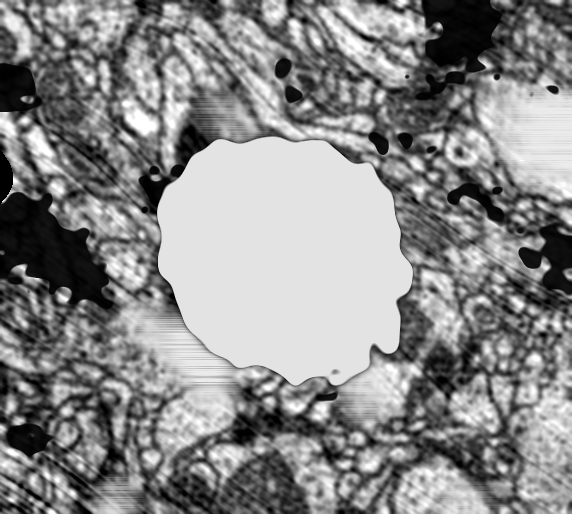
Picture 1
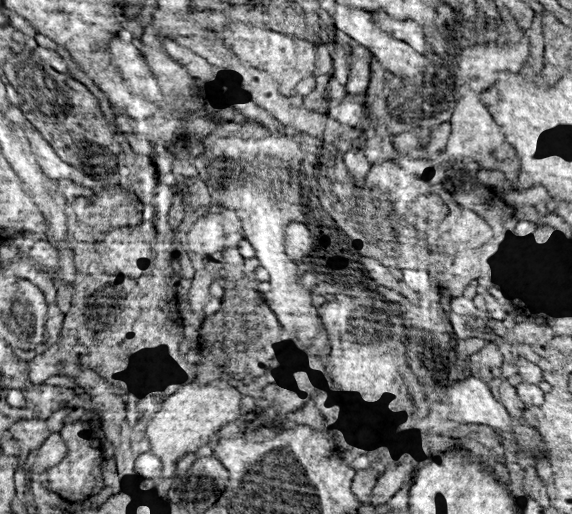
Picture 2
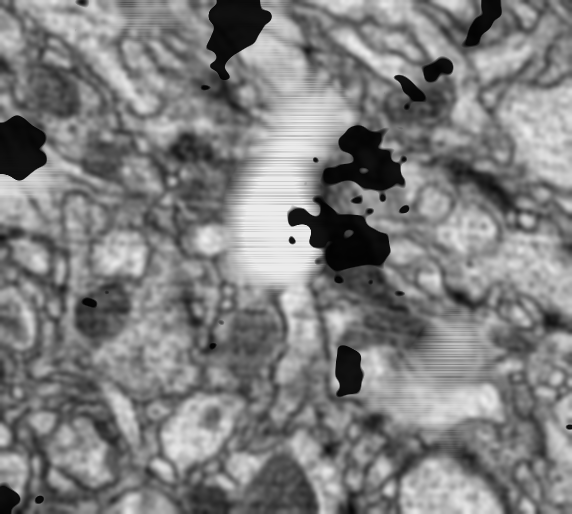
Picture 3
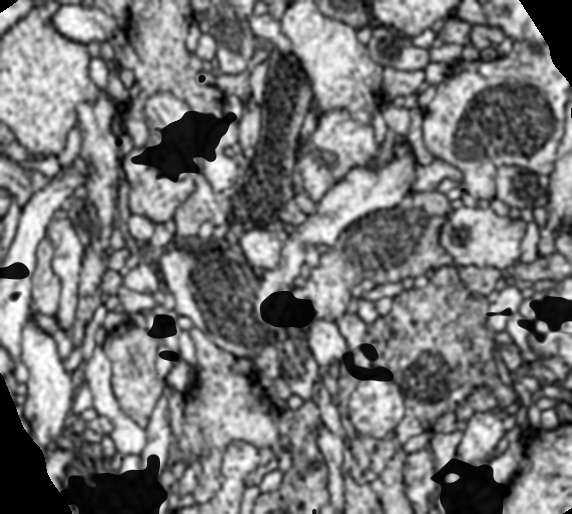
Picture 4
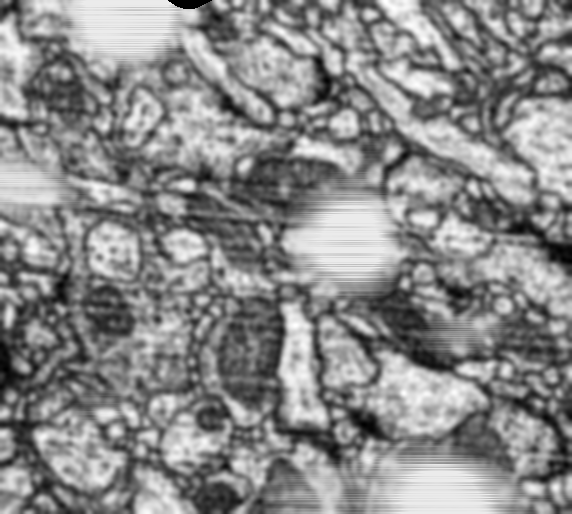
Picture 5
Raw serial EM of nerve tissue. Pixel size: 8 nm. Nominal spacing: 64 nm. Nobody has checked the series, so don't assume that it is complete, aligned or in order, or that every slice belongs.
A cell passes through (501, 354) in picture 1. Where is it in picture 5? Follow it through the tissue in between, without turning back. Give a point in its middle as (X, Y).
(484, 372)

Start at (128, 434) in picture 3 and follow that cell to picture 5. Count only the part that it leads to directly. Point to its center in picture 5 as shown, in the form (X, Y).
(131, 415)

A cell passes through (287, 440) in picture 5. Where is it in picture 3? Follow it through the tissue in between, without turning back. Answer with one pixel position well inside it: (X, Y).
(287, 402)

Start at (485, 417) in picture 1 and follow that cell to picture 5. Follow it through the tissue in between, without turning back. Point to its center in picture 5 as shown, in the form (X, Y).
(409, 400)

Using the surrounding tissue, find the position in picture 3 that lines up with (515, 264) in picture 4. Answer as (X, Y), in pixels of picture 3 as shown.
(156, 447)

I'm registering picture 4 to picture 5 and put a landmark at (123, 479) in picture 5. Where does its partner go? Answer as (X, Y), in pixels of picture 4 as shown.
(561, 273)

